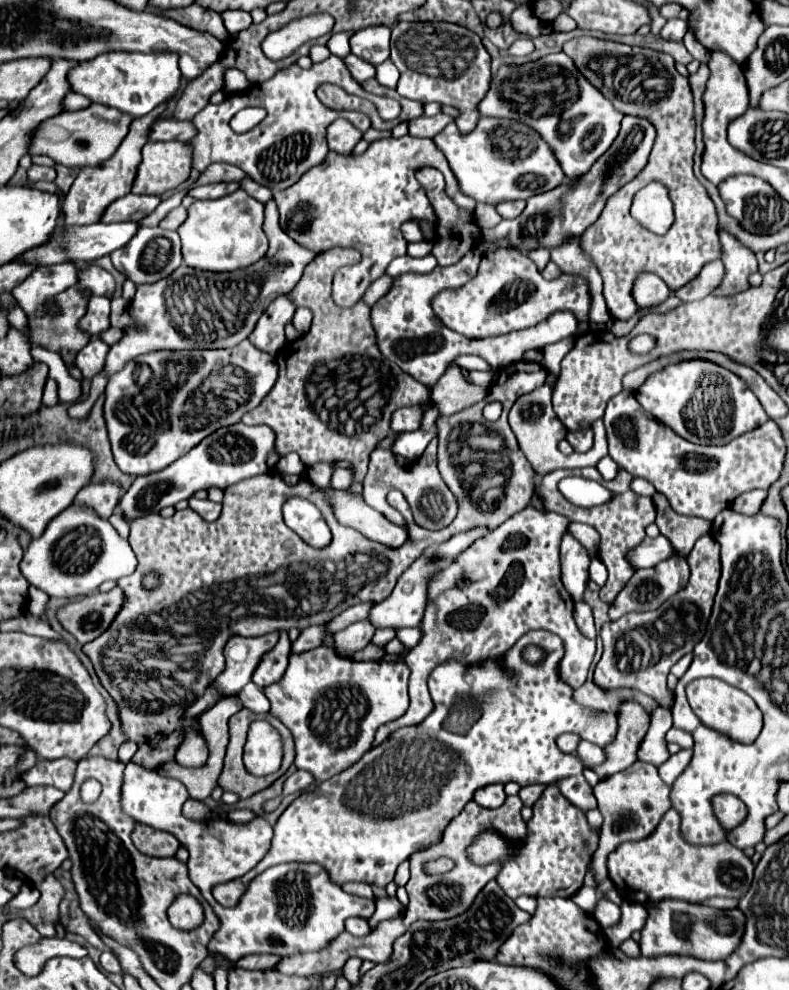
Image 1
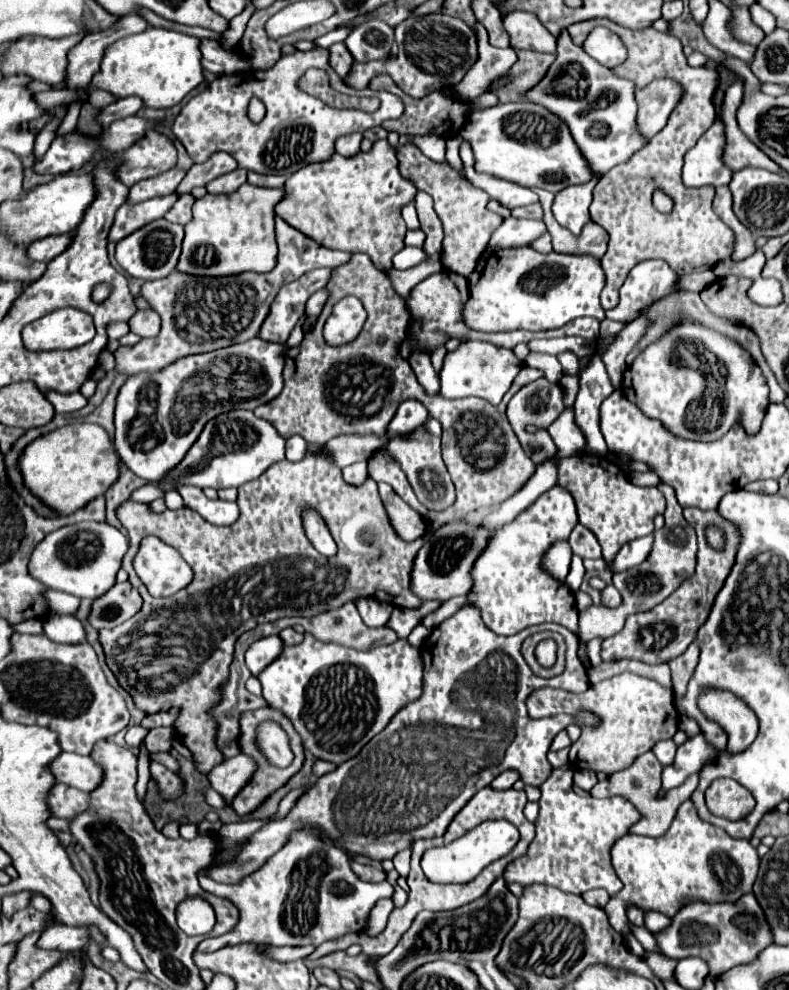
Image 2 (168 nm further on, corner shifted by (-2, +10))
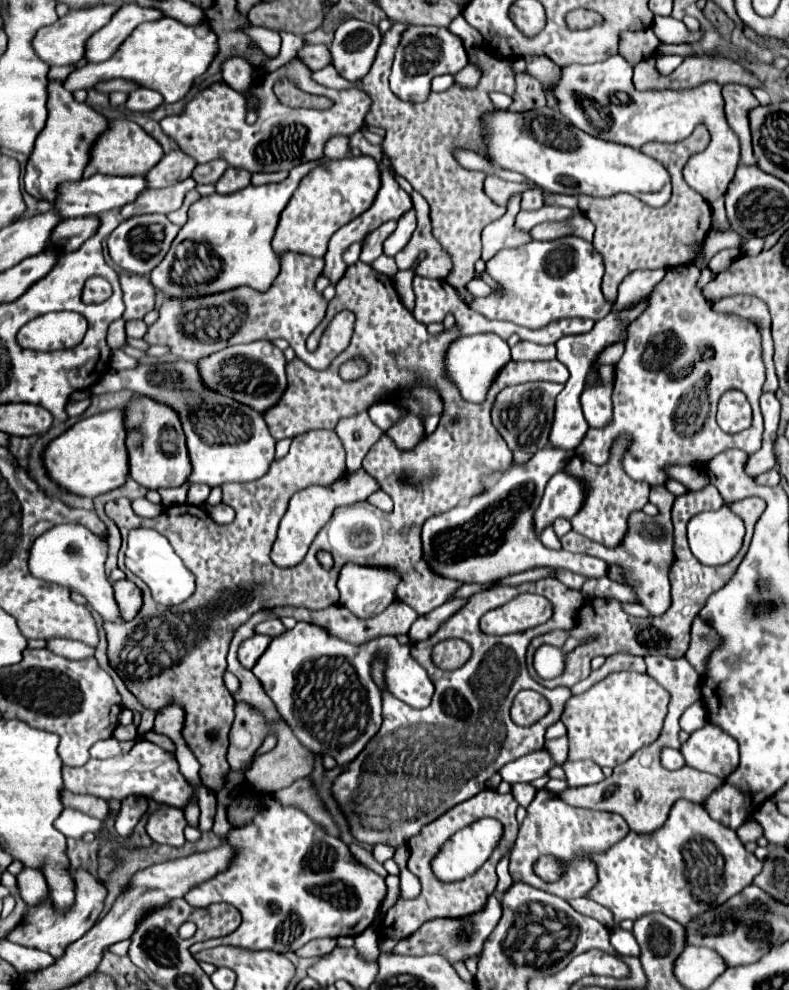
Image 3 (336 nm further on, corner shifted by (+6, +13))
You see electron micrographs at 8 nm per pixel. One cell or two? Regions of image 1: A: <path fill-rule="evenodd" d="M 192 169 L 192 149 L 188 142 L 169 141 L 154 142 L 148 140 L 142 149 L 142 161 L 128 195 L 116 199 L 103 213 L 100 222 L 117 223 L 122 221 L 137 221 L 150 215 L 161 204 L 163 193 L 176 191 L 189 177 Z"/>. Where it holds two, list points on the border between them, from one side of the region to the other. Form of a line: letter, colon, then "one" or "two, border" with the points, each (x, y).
A: two, border (130, 193), (157, 194), (159, 196)

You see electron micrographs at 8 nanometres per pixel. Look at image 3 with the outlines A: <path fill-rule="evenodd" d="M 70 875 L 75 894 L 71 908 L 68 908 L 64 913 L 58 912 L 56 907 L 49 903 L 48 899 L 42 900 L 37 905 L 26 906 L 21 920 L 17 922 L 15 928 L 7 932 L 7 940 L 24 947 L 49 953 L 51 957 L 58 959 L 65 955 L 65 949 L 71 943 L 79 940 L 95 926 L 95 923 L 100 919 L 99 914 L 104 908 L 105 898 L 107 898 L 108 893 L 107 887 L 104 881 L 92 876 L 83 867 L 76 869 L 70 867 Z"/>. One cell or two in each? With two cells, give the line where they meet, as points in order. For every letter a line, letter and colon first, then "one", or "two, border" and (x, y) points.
A: one

